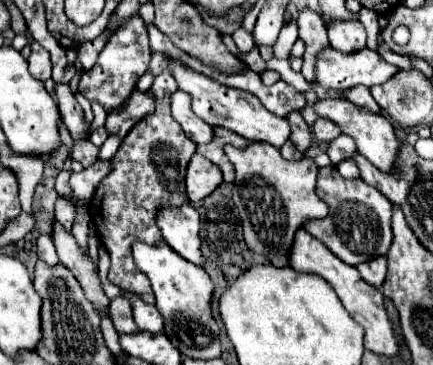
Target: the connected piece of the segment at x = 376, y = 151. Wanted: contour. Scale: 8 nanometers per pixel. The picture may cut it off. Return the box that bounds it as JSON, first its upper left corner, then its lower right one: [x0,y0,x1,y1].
[314,98,402,172]

